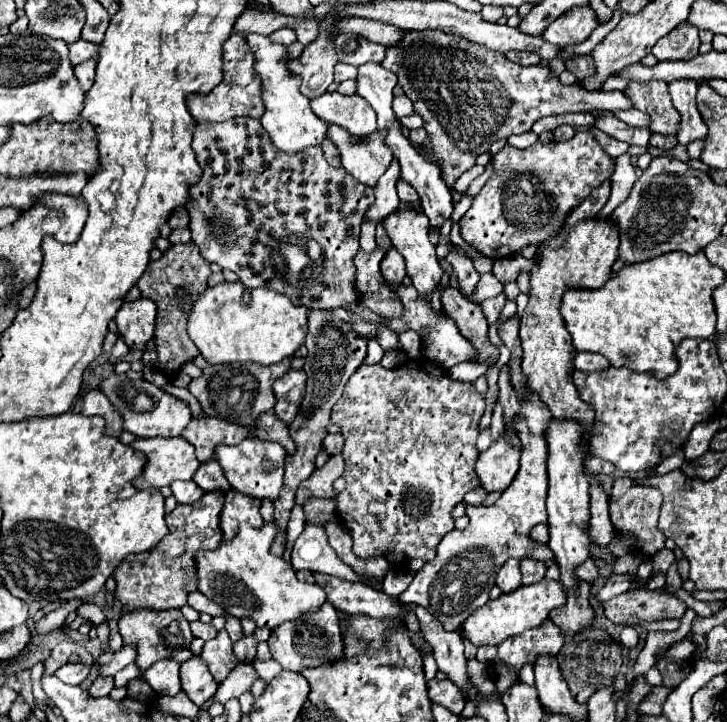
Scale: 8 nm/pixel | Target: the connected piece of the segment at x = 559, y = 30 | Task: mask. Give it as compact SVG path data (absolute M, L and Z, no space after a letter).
M589 5L579 9L569 9L567 13L563 13L563 17L553 21L543 31L543 39L559 47L583 43L595 29L595 25L597 25L597 19L593 21L593 9Z

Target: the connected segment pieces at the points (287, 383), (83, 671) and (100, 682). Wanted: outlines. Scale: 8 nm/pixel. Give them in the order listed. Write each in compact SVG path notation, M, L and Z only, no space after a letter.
M289 369L283 377L275 379L275 385L273 385L273 393L275 393L275 415L283 421L283 423L291 423L299 405L301 405L301 399L303 399L303 393L305 393L305 373L301 373L301 369Z
M63 665L59 671L57 671L57 677L63 681L63 683L69 683L69 685L79 685L91 671L91 665Z
M97 677L95 683L91 685L89 693L91 693L91 697L105 697L111 693L111 689L113 689L113 677Z

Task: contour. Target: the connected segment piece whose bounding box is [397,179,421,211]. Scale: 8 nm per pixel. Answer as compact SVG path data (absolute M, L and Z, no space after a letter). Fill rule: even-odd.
M399 179L397 181L397 195L399 195L399 201L403 203L403 205L411 205L413 209L421 209L421 205L419 205L419 195L415 193L415 189L411 189L411 185L407 185L407 181L403 181L403 179Z

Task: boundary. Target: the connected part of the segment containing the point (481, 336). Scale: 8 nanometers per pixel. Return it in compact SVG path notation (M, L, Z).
M449 285L441 291L441 305L445 313L457 323L459 333L479 349L477 361L489 359L489 365L493 365L497 361L499 351L489 343L489 337L487 337L489 325L481 307L465 299L455 287L449 287Z

